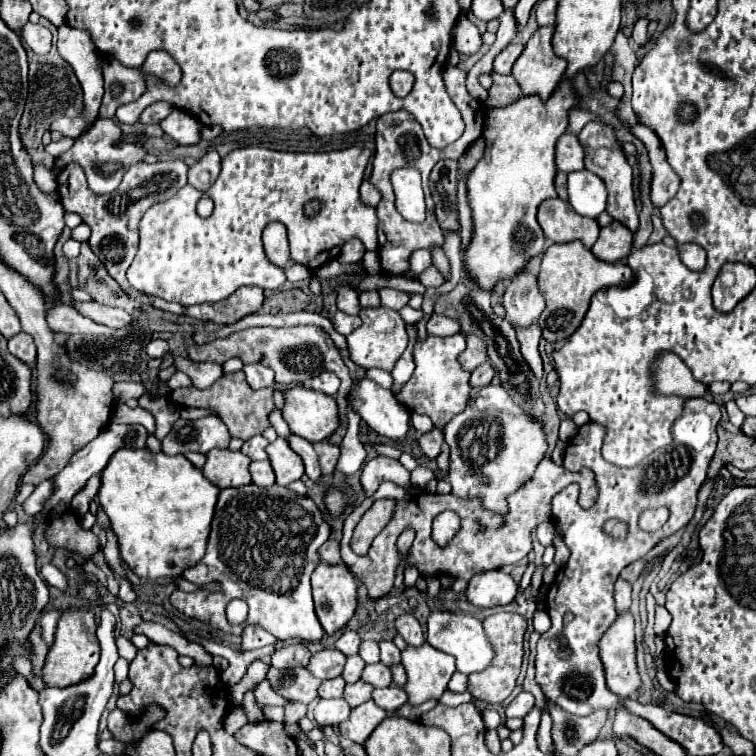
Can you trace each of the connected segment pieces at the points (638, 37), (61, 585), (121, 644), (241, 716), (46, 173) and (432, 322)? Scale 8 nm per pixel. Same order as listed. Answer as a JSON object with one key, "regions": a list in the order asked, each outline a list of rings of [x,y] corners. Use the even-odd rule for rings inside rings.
{"regions":[[[[642,16],[642,18],[636,22],[634,30],[632,30],[632,38],[634,38],[636,44],[642,44],[642,46],[644,46],[644,44],[648,42],[648,36],[646,36],[646,34],[648,34],[647,27],[649,22],[650,18],[648,18],[648,16]],[[644,20],[646,20],[646,22],[644,22]]],[[[44,565],[40,573],[49,586],[54,586],[54,588],[62,591],[66,590],[67,579],[58,568],[53,565]]],[[[118,636],[118,638],[116,638],[116,646],[118,646],[118,654],[120,654],[122,658],[126,658],[128,662],[130,662],[130,660],[134,660],[134,656],[136,656],[138,648],[136,648],[130,640],[126,640],[124,636]]],[[[238,706],[234,712],[230,712],[228,716],[226,716],[226,720],[224,720],[224,730],[228,732],[228,734],[234,734],[238,728],[242,728],[242,724],[246,724],[248,722],[248,716],[246,716],[246,712],[244,712],[244,708],[242,706]]],[[[34,166],[34,180],[36,180],[36,184],[40,186],[40,190],[42,192],[56,192],[56,176],[50,172],[50,170],[46,170],[46,168],[42,168],[42,166]]],[[[432,314],[426,328],[428,328],[428,334],[434,334],[434,336],[452,336],[462,332],[460,322],[454,322],[454,318],[446,318],[442,314]]]]}

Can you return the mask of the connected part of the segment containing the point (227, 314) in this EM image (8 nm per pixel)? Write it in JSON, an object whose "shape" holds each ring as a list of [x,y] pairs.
{"shape":[[[244,286],[238,288],[230,298],[218,302],[218,304],[200,304],[200,306],[188,306],[188,316],[198,320],[208,320],[216,324],[232,324],[240,318],[254,314],[262,308],[264,302],[264,290],[256,286]]]}

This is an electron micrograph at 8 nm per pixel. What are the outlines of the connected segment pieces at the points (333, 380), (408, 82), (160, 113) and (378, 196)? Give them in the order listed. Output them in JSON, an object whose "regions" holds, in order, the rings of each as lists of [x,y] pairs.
{"regions":[[[[322,372],[316,378],[312,378],[312,388],[318,388],[328,396],[334,396],[338,392],[338,386],[340,386],[340,378],[330,372]]],[[[396,70],[390,76],[390,87],[398,98],[406,97],[412,90],[412,84],[414,84],[414,76],[408,71]]],[[[156,102],[142,112],[144,114],[144,120],[142,124],[160,124],[164,118],[166,118],[174,108],[167,102]]],[[[368,180],[362,182],[360,194],[362,194],[362,200],[366,200],[366,204],[370,204],[370,206],[376,206],[382,200],[382,192],[372,182],[368,182]]]]}

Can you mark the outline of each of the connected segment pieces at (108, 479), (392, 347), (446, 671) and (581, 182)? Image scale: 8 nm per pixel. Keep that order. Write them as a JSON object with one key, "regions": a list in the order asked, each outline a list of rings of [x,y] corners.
{"regions":[[[[122,448],[102,472],[98,500],[110,518],[124,564],[138,578],[158,580],[180,578],[186,568],[202,560],[218,494],[220,488],[210,484],[184,456]]],[[[362,308],[360,310],[362,326],[356,328],[346,340],[348,340],[348,352],[350,360],[356,362],[360,368],[370,370],[370,368],[380,368],[384,372],[392,372],[394,364],[402,356],[402,352],[408,346],[408,334],[406,334],[406,322],[400,318],[396,310],[390,308]]],[[[428,642],[422,646],[406,646],[402,650],[402,666],[408,674],[404,690],[412,706],[440,698],[456,670],[454,656],[432,648]]],[[[588,170],[568,174],[568,196],[572,208],[582,216],[596,218],[598,212],[602,214],[606,210],[606,186]]]]}

